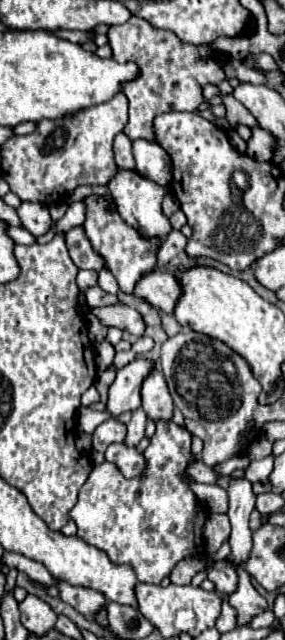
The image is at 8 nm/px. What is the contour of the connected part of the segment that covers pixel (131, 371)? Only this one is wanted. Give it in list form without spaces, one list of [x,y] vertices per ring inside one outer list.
[[[133,359],[117,371],[117,377],[109,387],[105,405],[105,411],[109,411],[111,417],[119,417],[125,411],[135,411],[141,407],[139,389],[141,379],[145,379],[145,375],[149,373],[149,367],[153,367],[153,363],[145,359]]]

